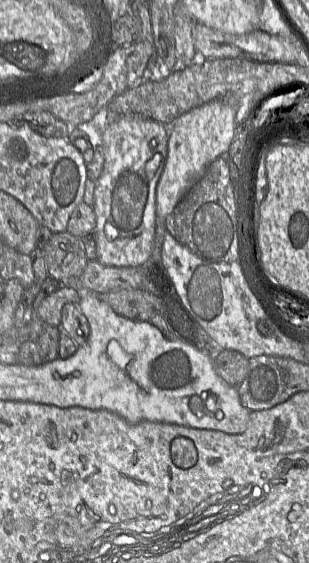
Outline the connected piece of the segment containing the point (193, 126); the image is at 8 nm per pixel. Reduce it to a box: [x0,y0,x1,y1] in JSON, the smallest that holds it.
[156,101,235,225]

